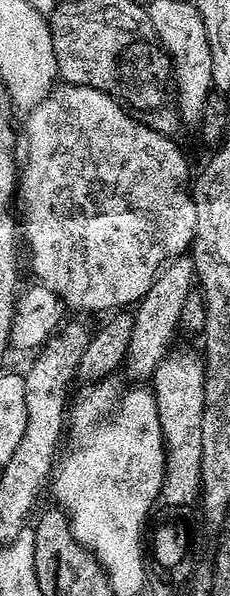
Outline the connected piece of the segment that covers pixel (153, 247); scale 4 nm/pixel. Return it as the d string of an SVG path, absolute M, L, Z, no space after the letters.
M65 82L59 83L53 87L50 93L34 108L29 109L26 120L26 164L21 165L20 179L16 185L16 200L17 203L22 203L22 216L20 212L20 228L23 232L26 231L26 244L30 247L30 268L35 272L37 283L48 286L48 290L52 290L57 294L58 299L62 301L67 309L75 308L78 312L106 312L105 314L113 313L115 310L126 310L131 306L137 305L144 294L148 294L148 290L152 286L152 282L158 277L158 273L170 263L171 260L178 259L193 245L194 235L196 234L196 206L194 205L194 197L192 195L192 171L186 165L186 156L173 144L171 137L164 133L156 131L149 123L141 124L137 115L131 114L118 100L108 95L108 93L96 90L92 86L78 86L76 84L68 84Z

